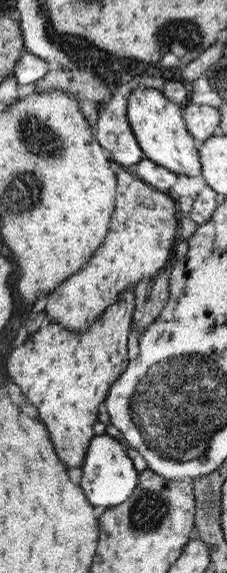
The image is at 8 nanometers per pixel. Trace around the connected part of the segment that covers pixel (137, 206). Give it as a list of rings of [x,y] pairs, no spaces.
[[[119,171],[117,176],[117,208],[107,238],[88,264],[55,288],[45,304],[50,322],[75,332],[88,330],[122,292],[137,286],[141,278],[157,274],[167,264],[177,236],[179,222],[175,216],[175,202],[129,172]]]

